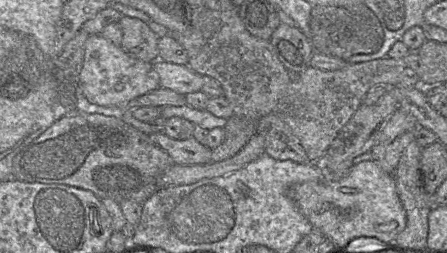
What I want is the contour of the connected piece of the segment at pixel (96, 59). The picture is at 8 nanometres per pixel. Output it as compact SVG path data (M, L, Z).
M101 34L89 35L78 78L80 99L84 103L112 108L126 108L133 99L160 87L153 64L125 52Z

